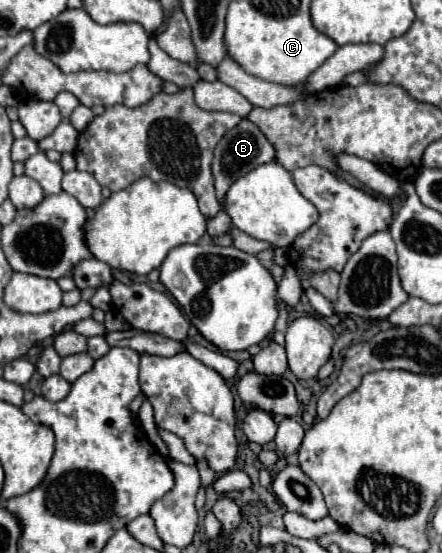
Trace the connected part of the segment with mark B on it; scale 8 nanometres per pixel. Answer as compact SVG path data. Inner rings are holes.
M244 118L236 128L226 132L226 136L222 136L218 146L214 148L214 160L212 160L216 198L218 198L220 206L224 206L224 198L226 198L226 192L228 192L232 182L236 182L240 176L248 174L256 166L272 162L274 158L276 158L274 146L268 142L268 138L262 134L262 130L254 122L250 122L248 118Z

